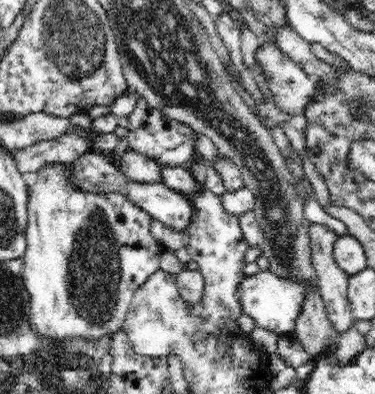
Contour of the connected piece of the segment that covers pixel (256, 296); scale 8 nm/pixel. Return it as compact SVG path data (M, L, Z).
M270 270L247 276L239 287L244 314L254 319L256 327L271 330L278 335L292 333L296 328L308 292L309 286L306 282L299 282L296 279L293 282L292 279L281 278Z

